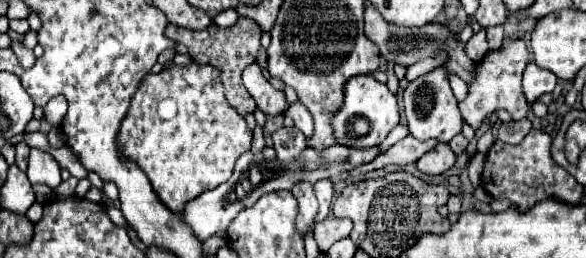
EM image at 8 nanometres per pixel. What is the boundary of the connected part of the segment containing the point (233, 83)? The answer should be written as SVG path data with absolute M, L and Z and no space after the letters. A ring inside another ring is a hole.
M239 19L237 25L233 25L229 29L221 29L215 23L211 23L207 29L201 29L201 31L189 31L189 29L173 27L173 25L167 25L167 29L165 29L165 37L185 45L189 49L189 55L191 55L191 59L195 63L211 65L211 67L217 67L221 71L223 85L225 85L225 99L241 117L245 117L247 113L255 111L253 97L241 85L241 73L243 73L243 69L247 65L255 63L257 49L261 47L261 43L259 43L261 33L263 33L261 27L257 27L257 23L253 23L251 19Z

